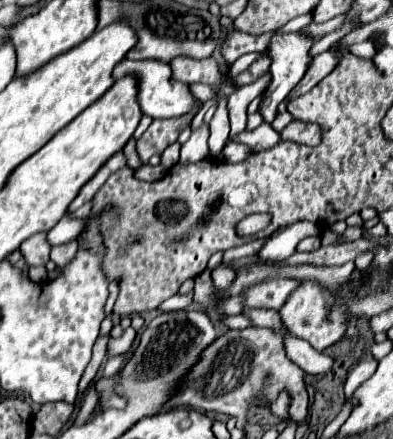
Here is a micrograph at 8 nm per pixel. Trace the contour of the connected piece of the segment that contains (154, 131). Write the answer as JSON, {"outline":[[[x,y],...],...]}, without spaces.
{"outline":[[[190,114],[178,116],[178,118],[154,119],[148,130],[138,138],[136,152],[142,160],[142,164],[148,164],[150,156],[162,154],[162,150],[178,140],[178,134],[190,126]]]}

